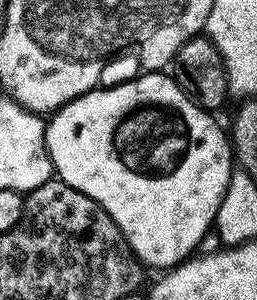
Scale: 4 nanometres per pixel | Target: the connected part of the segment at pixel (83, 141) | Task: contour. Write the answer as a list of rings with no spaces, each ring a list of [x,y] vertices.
[[[145,71],[144,76],[136,76],[133,80],[124,80],[121,84],[116,84],[113,88],[104,88],[105,86],[97,86],[92,91],[82,94],[78,98],[74,98],[69,104],[63,104],[61,108],[57,108],[55,112],[51,113],[50,119],[47,121],[44,130],[44,145],[48,147],[48,157],[52,160],[52,171],[62,182],[66,182],[66,186],[74,186],[74,190],[78,190],[82,194],[86,194],[86,198],[94,198],[94,202],[98,202],[98,206],[102,206],[106,210],[106,214],[110,214],[110,218],[114,218],[114,222],[118,226],[118,230],[122,230],[122,234],[126,238],[126,242],[132,248],[132,252],[140,263],[147,266],[149,269],[160,268],[159,270],[171,270],[176,267],[177,264],[183,264],[185,260],[199,247],[199,244],[204,235],[213,231],[216,223],[216,215],[218,214],[218,206],[222,206],[222,198],[226,194],[226,186],[230,182],[234,171],[234,153],[230,143],[230,136],[227,131],[224,132],[220,129],[220,124],[215,120],[213,113],[207,108],[200,108],[189,98],[186,93],[178,86],[178,82],[173,80],[171,75],[165,74],[163,71],[150,72]]]

